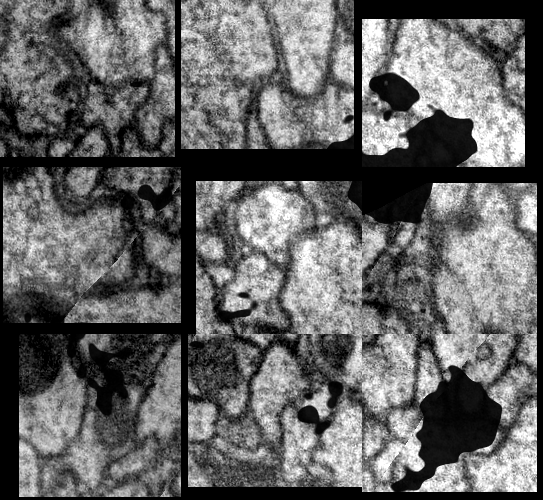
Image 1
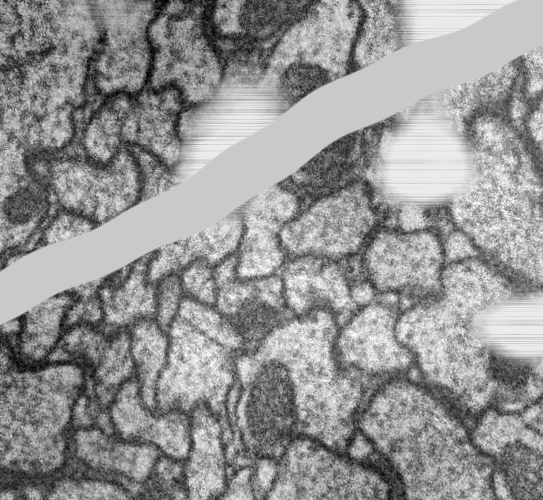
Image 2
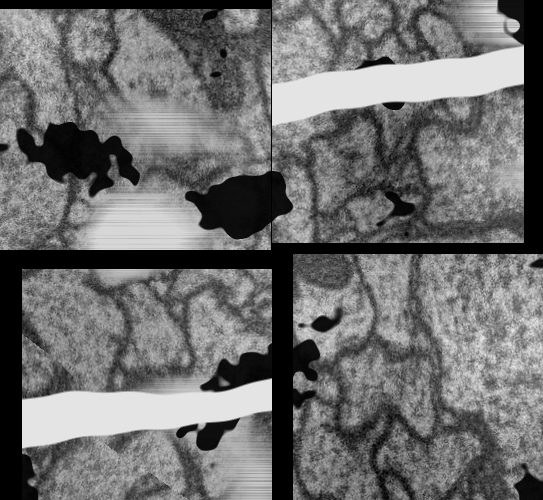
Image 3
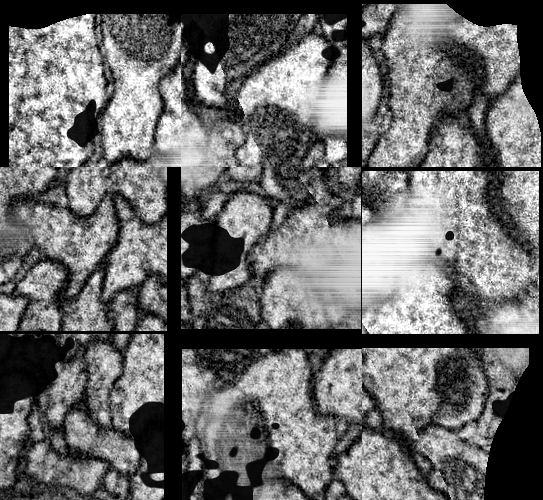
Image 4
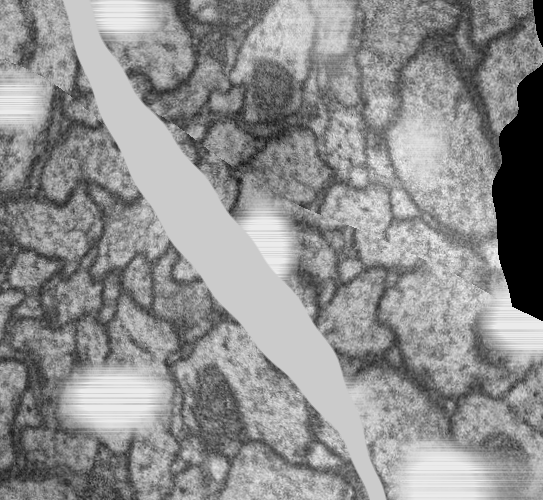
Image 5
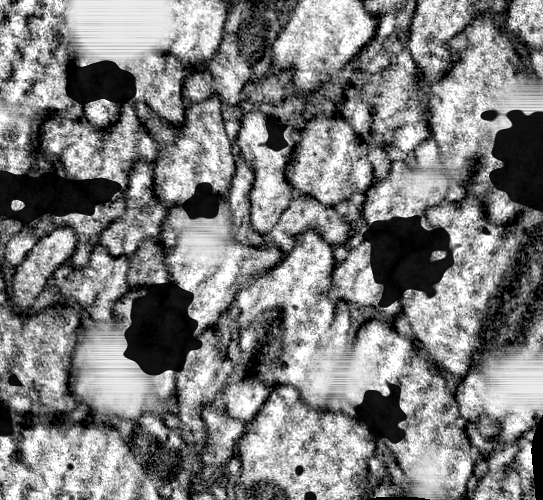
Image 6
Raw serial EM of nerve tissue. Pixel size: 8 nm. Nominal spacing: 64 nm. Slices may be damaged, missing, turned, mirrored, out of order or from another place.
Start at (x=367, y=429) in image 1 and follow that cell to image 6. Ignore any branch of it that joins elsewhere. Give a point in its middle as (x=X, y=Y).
(x=179, y=217)

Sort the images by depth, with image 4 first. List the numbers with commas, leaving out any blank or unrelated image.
4, 2, 5, 3, 6, 1

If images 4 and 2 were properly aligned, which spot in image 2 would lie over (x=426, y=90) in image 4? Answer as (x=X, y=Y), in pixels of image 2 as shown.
(x=465, y=101)

